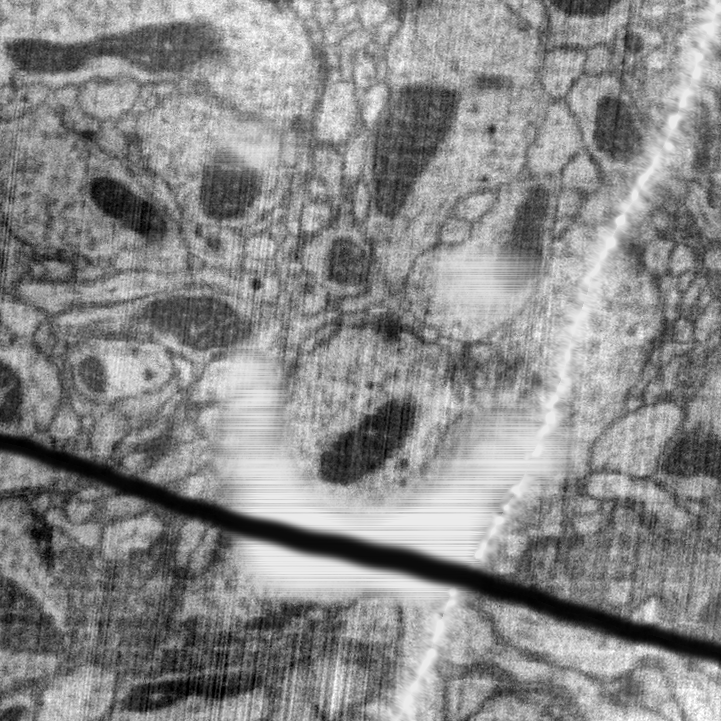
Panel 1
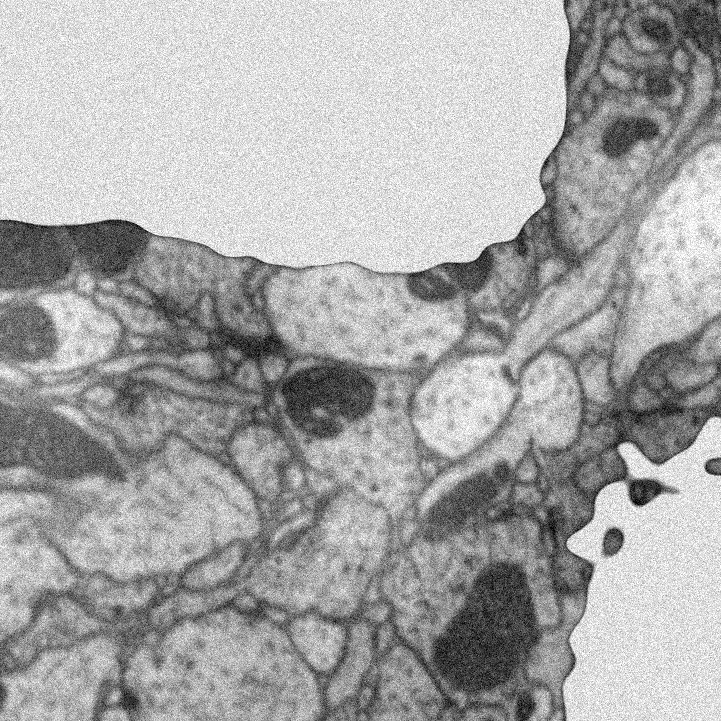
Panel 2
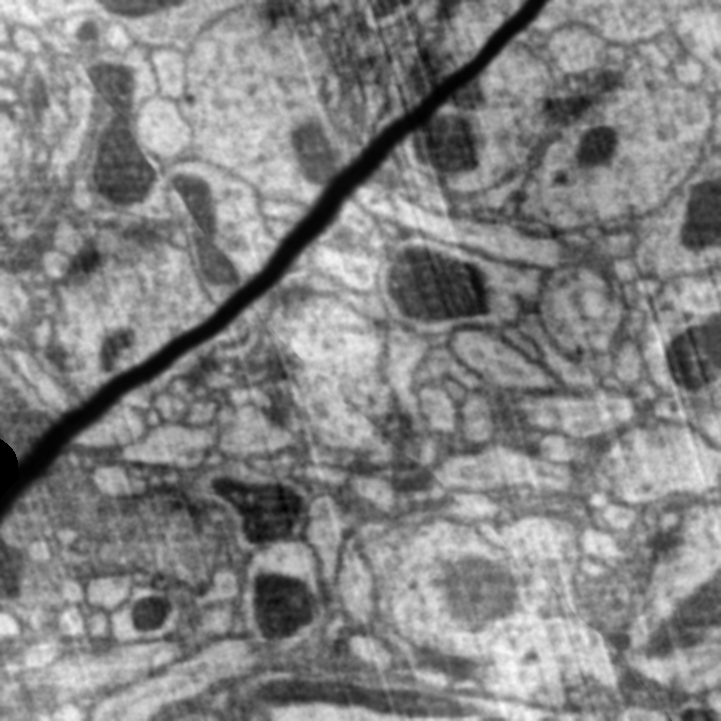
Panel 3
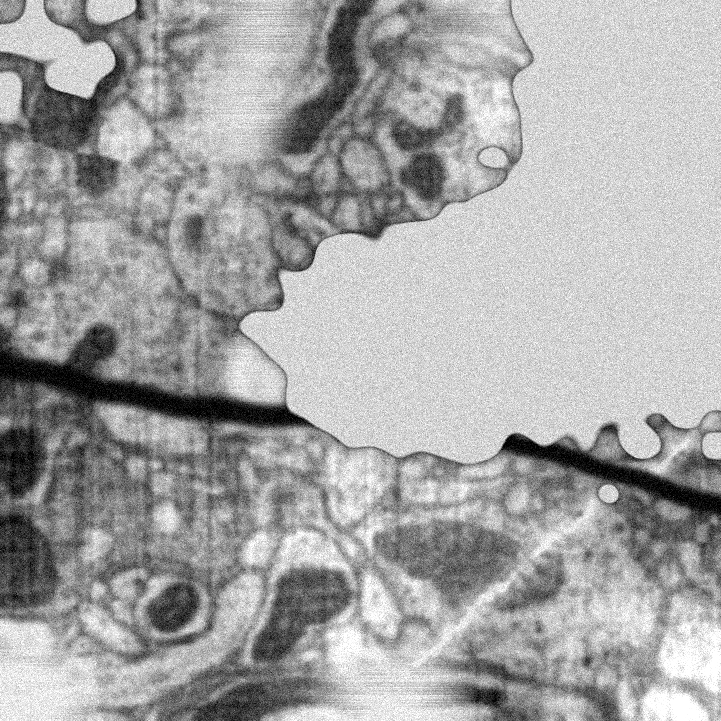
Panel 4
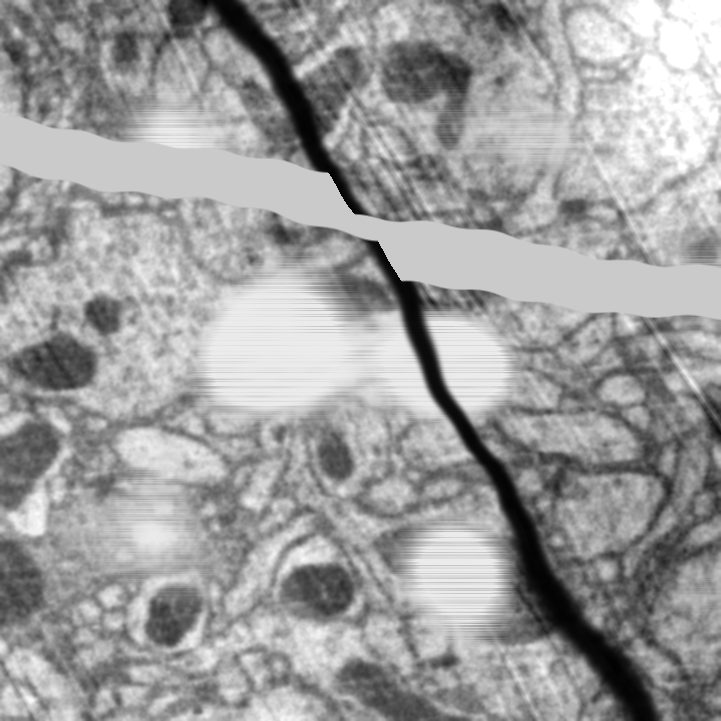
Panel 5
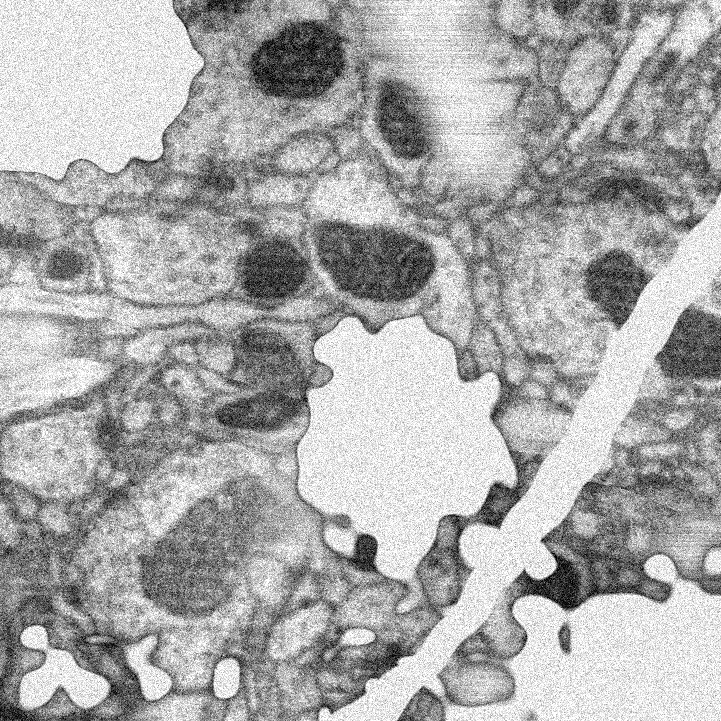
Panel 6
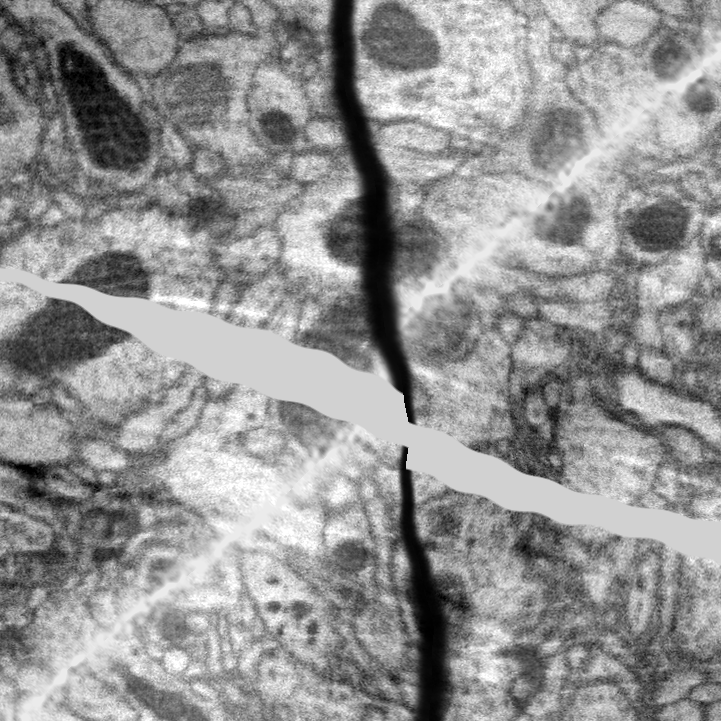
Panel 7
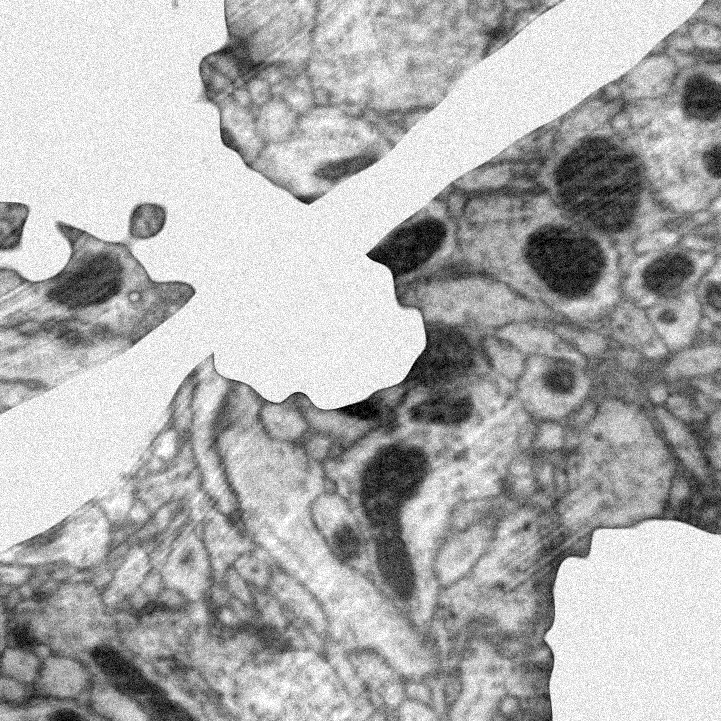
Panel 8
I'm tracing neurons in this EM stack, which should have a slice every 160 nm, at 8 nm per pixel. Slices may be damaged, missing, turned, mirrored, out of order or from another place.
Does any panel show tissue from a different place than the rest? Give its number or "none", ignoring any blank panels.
2

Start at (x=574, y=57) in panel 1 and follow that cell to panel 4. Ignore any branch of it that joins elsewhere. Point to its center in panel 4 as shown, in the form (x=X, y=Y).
(x=153, y=87)

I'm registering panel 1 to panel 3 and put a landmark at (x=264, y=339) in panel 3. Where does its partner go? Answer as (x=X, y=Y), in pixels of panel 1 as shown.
(x=453, y=352)

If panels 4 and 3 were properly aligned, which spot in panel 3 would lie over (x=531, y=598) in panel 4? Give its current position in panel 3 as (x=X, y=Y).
(x=501, y=631)

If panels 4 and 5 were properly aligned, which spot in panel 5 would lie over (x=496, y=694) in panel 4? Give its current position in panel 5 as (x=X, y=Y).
(x=487, y=719)

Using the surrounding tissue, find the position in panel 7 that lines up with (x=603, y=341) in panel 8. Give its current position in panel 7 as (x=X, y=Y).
(x=589, y=288)

